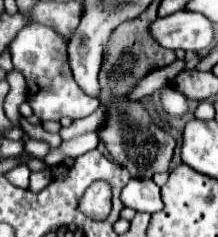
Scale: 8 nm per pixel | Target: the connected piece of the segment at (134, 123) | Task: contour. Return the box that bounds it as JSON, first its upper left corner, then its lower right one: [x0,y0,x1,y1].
[98,16,176,178]

